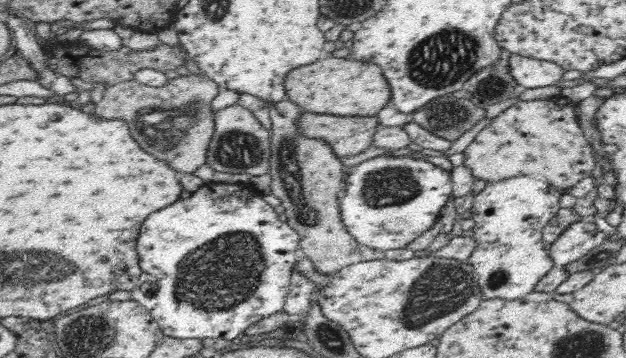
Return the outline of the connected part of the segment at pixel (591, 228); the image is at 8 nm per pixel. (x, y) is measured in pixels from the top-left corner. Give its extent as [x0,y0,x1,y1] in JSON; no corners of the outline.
[548,219,604,267]

